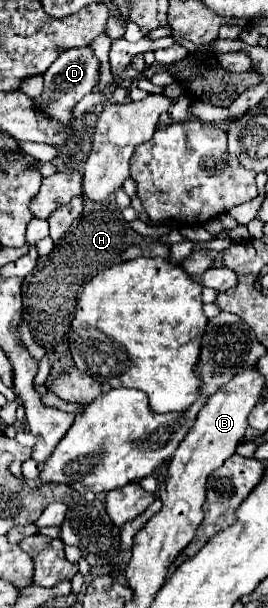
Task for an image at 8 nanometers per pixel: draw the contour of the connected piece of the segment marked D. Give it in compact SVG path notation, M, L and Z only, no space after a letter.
M73 47L63 51L53 65L47 69L47 73L43 75L45 79L45 91L41 95L41 99L35 99L37 109L43 111L45 115L51 115L53 119L59 119L63 123L71 121L71 109L87 95L93 91L93 87L97 87L99 83L99 69L101 63L99 59L93 55L91 47Z

